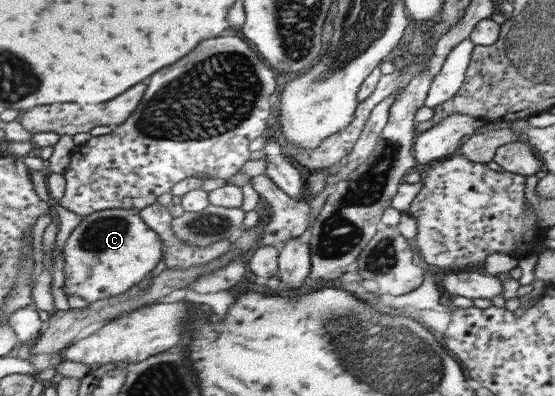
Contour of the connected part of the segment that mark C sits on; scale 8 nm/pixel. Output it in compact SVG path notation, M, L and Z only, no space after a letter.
M130 209L102 210L86 216L78 228L68 238L64 247L65 260L64 292L67 297L76 296L84 299L88 304L96 303L110 297L126 293L128 289L136 287L144 281L162 261L164 257L164 243L154 229L150 229L140 214L132 213Z

